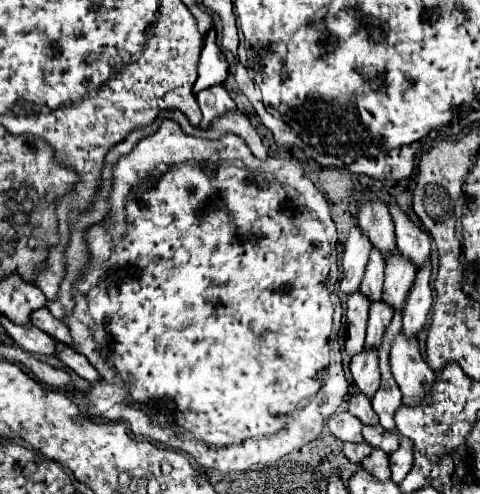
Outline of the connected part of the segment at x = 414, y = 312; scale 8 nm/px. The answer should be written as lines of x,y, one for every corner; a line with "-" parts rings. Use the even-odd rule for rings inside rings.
431,261
423,263
417,269
417,277
415,277
415,281
407,293
405,305
403,305
403,331
409,335
417,335
427,321
427,313
429,313
431,301
433,301
429,277
431,277

